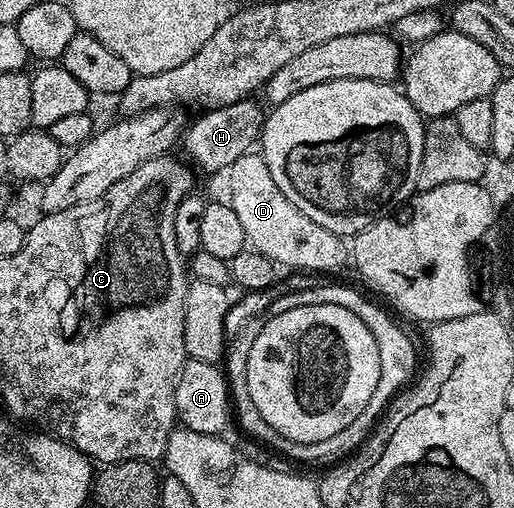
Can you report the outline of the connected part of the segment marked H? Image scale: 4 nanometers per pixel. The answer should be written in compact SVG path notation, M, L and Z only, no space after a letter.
M244 99L237 103L223 105L220 109L208 109L200 112L195 122L186 126L181 138L181 149L187 152L186 160L196 170L204 169L207 173L219 173L231 168L241 155L252 152L251 145L260 140L263 123L265 120L265 109L255 102L255 99Z

